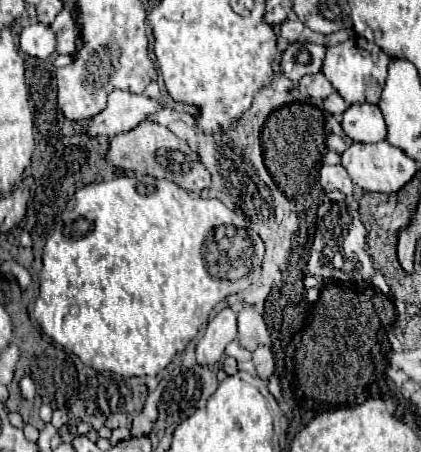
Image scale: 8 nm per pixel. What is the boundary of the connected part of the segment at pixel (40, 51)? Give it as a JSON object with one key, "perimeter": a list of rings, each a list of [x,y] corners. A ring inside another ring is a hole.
{"perimeter":[[[33,23],[23,29],[23,33],[19,37],[19,45],[21,45],[21,51],[25,51],[27,55],[47,59],[49,55],[55,53],[57,39],[55,39],[51,27],[43,25],[43,23]]]}

